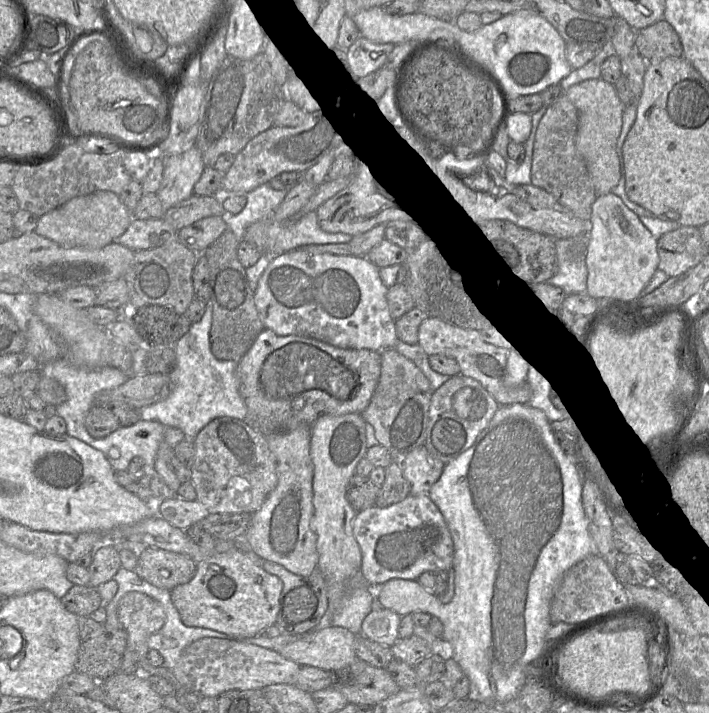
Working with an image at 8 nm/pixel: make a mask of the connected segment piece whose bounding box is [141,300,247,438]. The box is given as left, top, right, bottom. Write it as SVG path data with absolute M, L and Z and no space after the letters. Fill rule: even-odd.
M205 301L202 319L193 323L189 331L175 344L176 365L169 373L172 390L163 400L141 408L141 418L156 420L166 427L176 427L193 438L213 419L232 417L243 420L247 407L239 392L236 375L237 362L217 359L210 349L211 304Z

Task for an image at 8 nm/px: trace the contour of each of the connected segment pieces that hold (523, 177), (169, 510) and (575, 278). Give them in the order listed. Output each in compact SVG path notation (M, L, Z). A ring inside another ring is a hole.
M545 104L535 113L531 115L532 128L529 138L524 142L525 157L521 164L515 164L510 161L507 162L505 180L513 185L527 185L531 184L531 167L533 159L533 149L535 143L536 131L539 122L545 114L547 108Z
M175 495L158 501L160 516L171 525L182 530L204 520L208 515L208 509L197 500L188 501Z
M589 230L578 238L555 240L558 271L547 289L564 296L586 293L587 267L585 251L589 242Z

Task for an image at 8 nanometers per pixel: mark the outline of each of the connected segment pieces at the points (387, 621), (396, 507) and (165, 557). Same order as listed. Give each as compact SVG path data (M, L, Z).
M382 606L374 607L364 618L361 634L381 645L391 647L398 639L401 617Z
M410 494L388 507L375 505L359 511L352 526L362 555L360 572L373 588L390 579L417 580L423 572L452 568L454 544L450 531L439 508L427 494Z
M147 547L139 553L135 571L152 585L172 591L176 586L191 581L196 570L197 562L187 555Z

